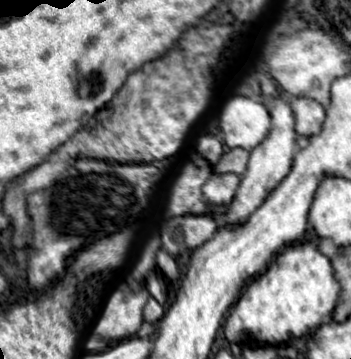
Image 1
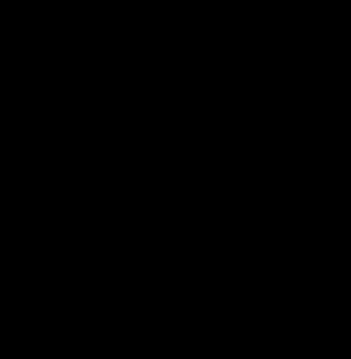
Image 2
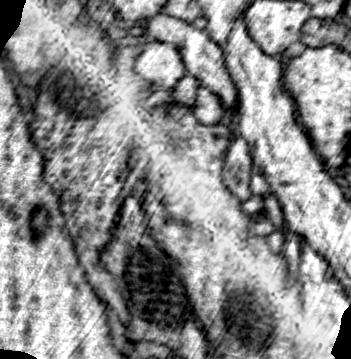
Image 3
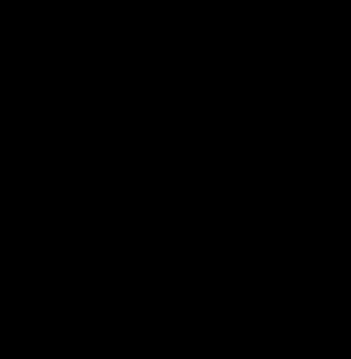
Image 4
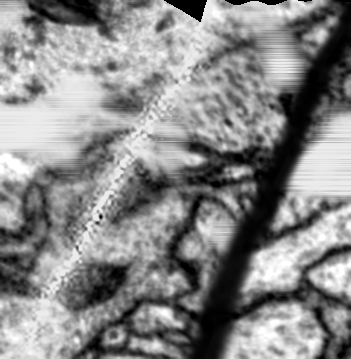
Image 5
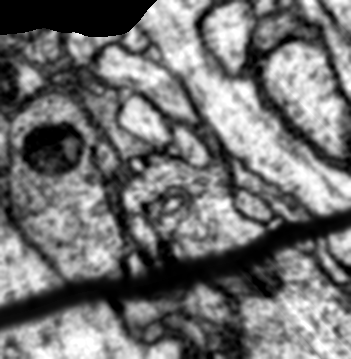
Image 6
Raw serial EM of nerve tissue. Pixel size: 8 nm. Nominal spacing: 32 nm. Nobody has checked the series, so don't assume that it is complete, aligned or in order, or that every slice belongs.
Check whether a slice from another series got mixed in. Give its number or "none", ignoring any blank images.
none

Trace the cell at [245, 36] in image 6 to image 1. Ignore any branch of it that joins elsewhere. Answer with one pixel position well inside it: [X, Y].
[339, 209]

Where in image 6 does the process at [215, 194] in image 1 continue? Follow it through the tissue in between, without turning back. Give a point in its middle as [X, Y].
[196, 153]

